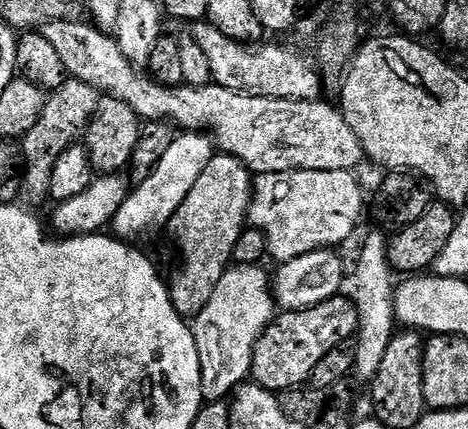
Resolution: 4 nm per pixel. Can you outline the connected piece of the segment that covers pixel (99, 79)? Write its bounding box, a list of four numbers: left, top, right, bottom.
[42,20,365,175]

